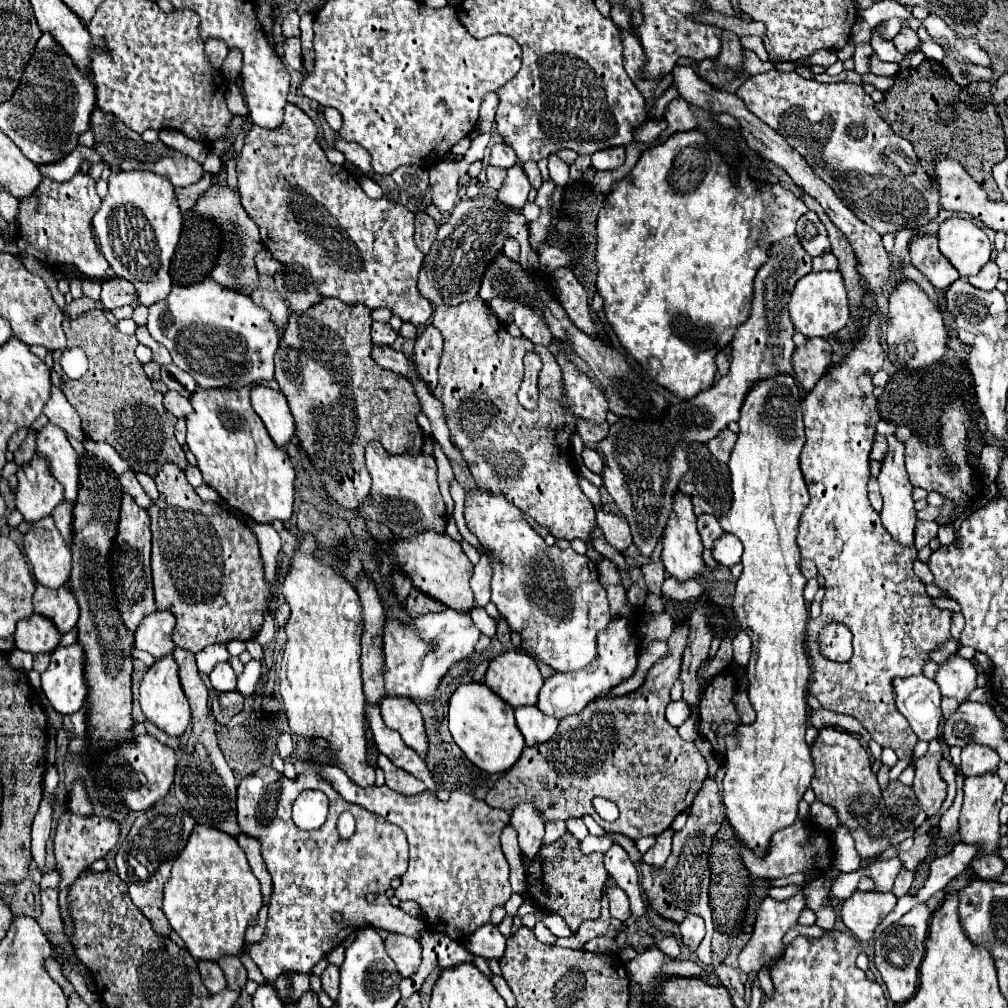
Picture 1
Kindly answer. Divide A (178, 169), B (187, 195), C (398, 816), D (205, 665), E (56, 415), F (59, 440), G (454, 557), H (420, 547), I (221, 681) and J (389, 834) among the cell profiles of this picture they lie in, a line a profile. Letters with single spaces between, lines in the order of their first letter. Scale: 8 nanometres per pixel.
A
B
C
D
E
F
G H
I
J

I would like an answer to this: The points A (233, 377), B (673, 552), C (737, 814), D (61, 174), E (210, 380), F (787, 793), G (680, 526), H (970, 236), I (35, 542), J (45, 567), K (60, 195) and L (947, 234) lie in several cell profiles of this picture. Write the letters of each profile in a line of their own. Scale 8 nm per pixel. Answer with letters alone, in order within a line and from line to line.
A E
B G
C F
D
H L
I J
K

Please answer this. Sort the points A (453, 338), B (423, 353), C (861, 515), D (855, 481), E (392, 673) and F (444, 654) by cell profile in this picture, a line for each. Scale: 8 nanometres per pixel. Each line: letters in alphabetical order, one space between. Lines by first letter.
A
B
C D
E F

